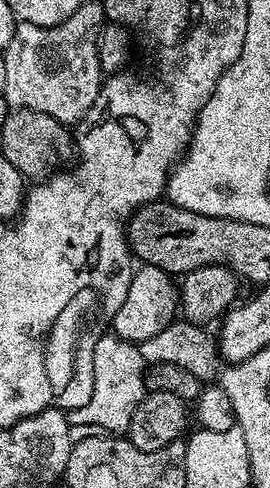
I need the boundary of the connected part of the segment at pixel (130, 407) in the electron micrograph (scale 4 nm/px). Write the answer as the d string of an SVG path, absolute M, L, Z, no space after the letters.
M112 333L101 335L94 347L94 390L86 405L65 412L67 423L74 429L98 425L101 430L116 435L127 432L136 407L144 399L144 370L148 364L137 344L120 339Z

